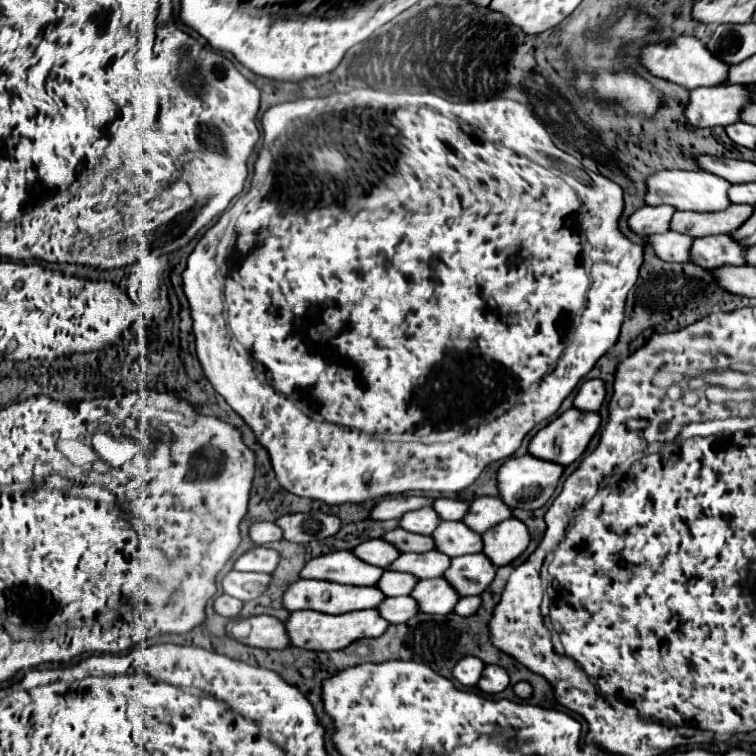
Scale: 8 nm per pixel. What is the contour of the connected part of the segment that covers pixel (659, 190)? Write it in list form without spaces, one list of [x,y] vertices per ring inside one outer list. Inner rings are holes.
[[[657,171],[645,181],[647,193],[645,193],[645,205],[671,205],[677,211],[721,211],[729,207],[727,189],[731,187],[725,181],[719,181],[711,173],[705,171]]]

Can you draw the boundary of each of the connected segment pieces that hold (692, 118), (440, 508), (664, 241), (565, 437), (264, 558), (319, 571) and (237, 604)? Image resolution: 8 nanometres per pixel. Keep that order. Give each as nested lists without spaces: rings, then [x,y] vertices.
[[[717,85],[717,87],[697,87],[689,91],[689,101],[685,105],[685,123],[703,129],[703,127],[725,127],[737,123],[737,109],[747,105],[749,89],[743,85]]]
[[[437,499],[433,503],[433,509],[443,521],[459,521],[461,515],[465,513],[465,505],[469,503],[459,501],[459,499]]]
[[[667,231],[667,233],[661,233],[661,235],[649,235],[647,241],[653,247],[655,255],[661,257],[663,261],[669,261],[669,263],[689,261],[689,245],[693,241],[691,237]]]
[[[571,407],[569,411],[561,413],[557,419],[553,419],[535,433],[535,437],[529,441],[529,455],[567,467],[569,463],[577,461],[583,455],[587,443],[597,433],[599,425],[601,425],[601,417],[597,413],[581,413]]]
[[[253,547],[233,563],[235,571],[253,571],[253,573],[273,573],[277,567],[277,551],[269,547]]]
[[[335,551],[335,553],[319,555],[311,561],[307,561],[305,567],[301,569],[299,577],[331,581],[331,583],[341,583],[341,585],[369,587],[379,581],[381,573],[383,573],[383,569],[357,561],[357,557],[353,557],[351,551]]]
[[[221,595],[221,597],[215,599],[213,609],[215,609],[219,615],[223,615],[223,617],[233,619],[233,617],[239,615],[241,605],[243,605],[243,601],[237,601],[235,597],[229,597],[229,595]]]

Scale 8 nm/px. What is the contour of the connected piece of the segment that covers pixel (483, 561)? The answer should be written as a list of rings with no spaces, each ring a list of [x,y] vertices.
[[[483,553],[455,557],[443,579],[459,593],[459,597],[481,595],[495,577],[495,565]]]

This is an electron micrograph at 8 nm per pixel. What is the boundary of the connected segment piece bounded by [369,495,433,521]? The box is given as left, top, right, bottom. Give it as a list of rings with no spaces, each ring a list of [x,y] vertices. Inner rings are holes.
[[[401,495],[401,497],[389,497],[389,499],[381,499],[369,513],[369,519],[373,521],[387,521],[387,519],[399,519],[403,513],[413,511],[417,507],[425,507],[431,505],[431,499],[425,497],[409,497],[409,495]]]

